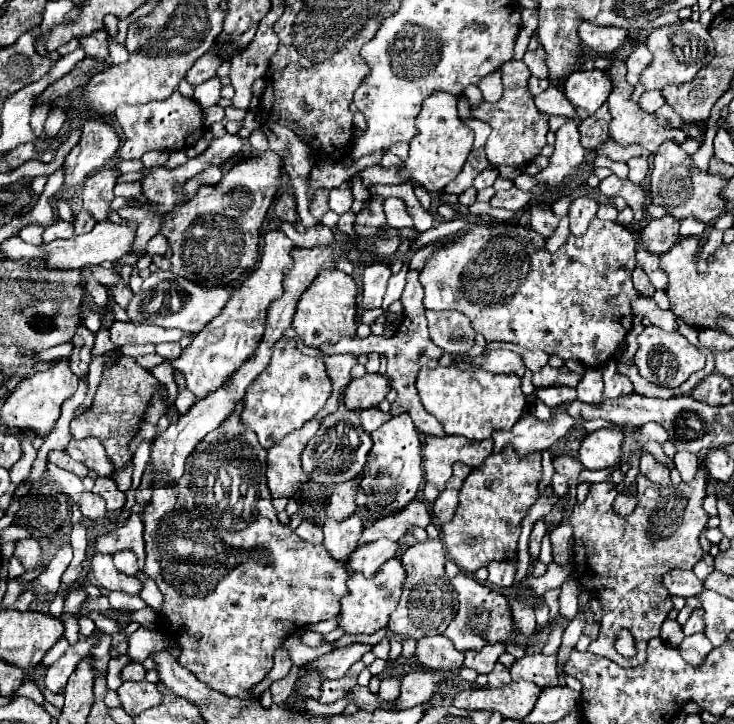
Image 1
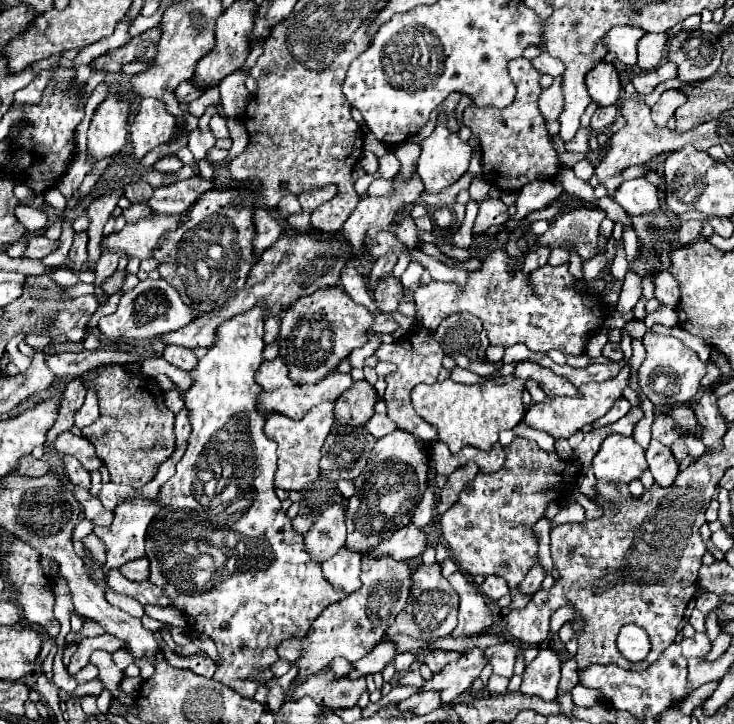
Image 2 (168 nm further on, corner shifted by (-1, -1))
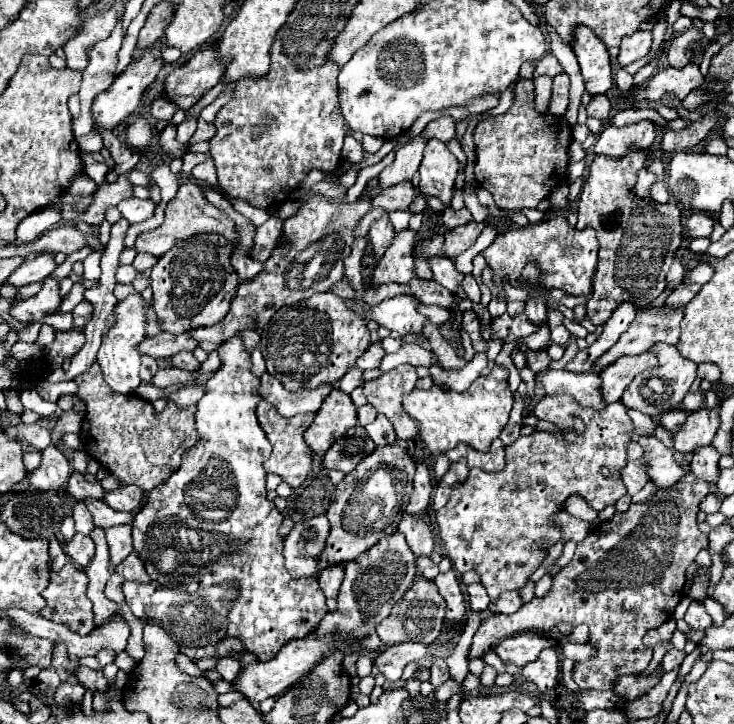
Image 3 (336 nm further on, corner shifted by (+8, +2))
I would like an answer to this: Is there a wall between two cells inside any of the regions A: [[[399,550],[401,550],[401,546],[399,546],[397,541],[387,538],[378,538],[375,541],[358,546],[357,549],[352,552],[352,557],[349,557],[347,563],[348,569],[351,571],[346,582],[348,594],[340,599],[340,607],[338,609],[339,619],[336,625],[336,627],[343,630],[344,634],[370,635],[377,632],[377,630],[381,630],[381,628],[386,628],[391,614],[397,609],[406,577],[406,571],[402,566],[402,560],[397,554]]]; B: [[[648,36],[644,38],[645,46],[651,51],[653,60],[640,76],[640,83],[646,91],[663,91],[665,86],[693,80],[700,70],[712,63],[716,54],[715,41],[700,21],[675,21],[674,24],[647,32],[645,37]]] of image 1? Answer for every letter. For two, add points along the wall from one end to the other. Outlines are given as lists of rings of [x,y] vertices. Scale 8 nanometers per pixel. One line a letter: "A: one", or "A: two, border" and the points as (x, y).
A: two, border (398, 556), (389, 558), (368, 577), (359, 571), (351, 572)
B: one

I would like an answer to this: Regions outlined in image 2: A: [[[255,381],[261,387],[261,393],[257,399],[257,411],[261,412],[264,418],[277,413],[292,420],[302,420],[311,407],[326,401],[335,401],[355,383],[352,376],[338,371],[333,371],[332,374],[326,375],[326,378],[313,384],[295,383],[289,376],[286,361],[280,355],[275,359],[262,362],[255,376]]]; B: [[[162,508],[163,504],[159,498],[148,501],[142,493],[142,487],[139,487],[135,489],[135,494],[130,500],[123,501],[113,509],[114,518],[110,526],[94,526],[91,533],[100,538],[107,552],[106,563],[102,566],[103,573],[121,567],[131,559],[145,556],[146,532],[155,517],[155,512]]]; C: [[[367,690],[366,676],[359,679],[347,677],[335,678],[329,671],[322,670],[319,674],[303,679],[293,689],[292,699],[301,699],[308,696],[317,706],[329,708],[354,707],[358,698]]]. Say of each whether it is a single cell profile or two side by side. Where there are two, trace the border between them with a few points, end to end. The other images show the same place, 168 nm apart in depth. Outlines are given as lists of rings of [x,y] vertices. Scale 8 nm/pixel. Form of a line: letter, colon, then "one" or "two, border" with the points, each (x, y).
A: one
B: one
C: one

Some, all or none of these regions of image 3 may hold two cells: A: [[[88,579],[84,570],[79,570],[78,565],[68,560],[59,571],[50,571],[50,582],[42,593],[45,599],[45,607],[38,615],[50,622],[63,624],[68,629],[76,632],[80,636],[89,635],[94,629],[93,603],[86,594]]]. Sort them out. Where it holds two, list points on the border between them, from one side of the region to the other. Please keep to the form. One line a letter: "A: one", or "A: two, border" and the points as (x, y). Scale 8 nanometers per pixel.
A: one

